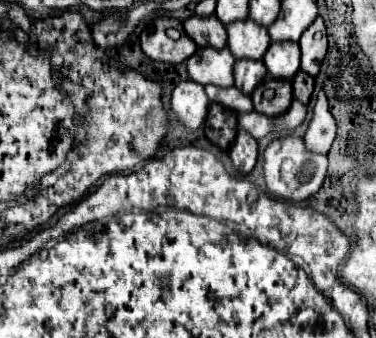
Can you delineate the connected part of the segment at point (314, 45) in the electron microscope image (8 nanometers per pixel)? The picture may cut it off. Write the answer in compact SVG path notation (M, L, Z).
M318 16L314 20L314 24L310 24L310 28L306 28L306 32L298 40L298 44L302 50L302 70L308 72L310 76L316 76L320 70L320 64L326 56L326 50L328 50L328 38L326 38L322 16Z

